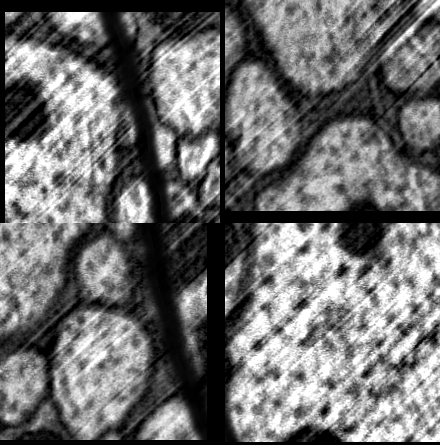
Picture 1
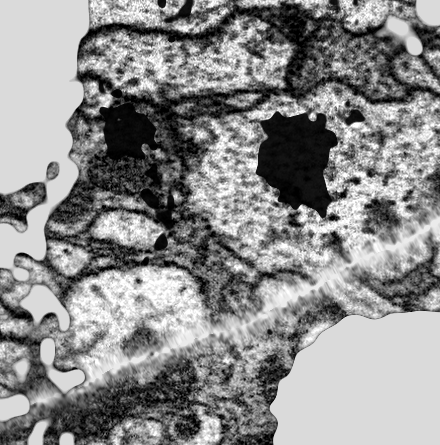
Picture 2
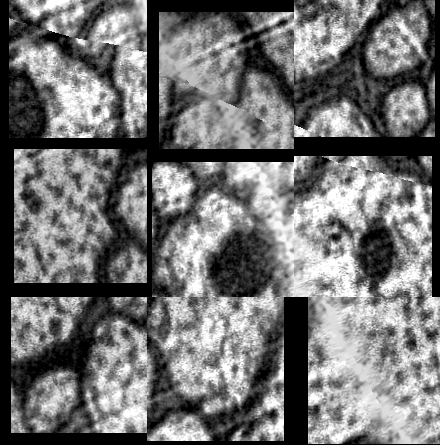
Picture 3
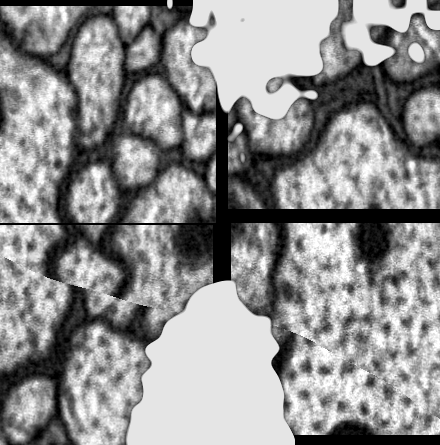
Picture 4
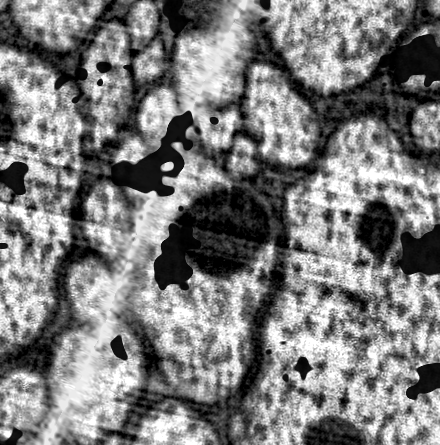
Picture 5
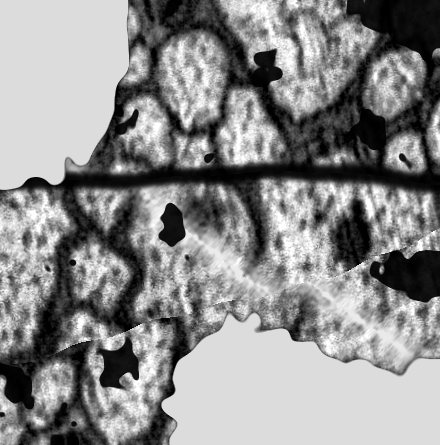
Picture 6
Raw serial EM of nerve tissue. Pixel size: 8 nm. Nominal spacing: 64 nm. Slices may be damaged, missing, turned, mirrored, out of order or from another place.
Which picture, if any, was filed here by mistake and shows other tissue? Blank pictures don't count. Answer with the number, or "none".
2

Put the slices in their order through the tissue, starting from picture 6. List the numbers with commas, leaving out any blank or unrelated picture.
6, 4, 3, 5, 1

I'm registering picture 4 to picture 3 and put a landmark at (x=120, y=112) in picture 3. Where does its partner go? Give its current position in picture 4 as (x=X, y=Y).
(x=76, y=109)

